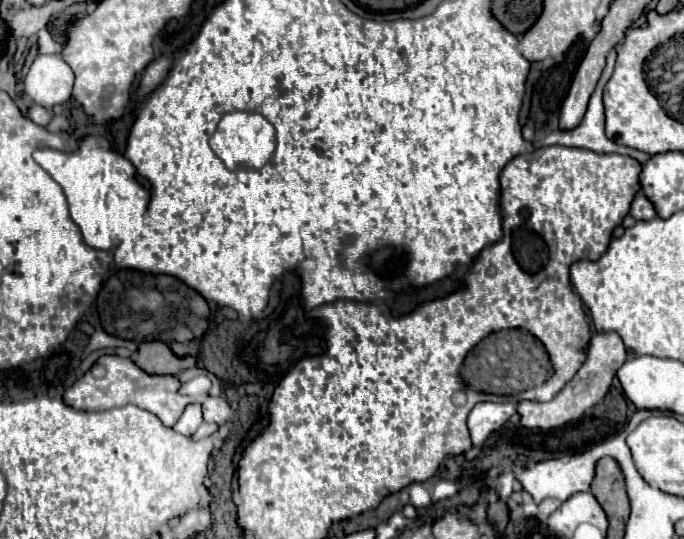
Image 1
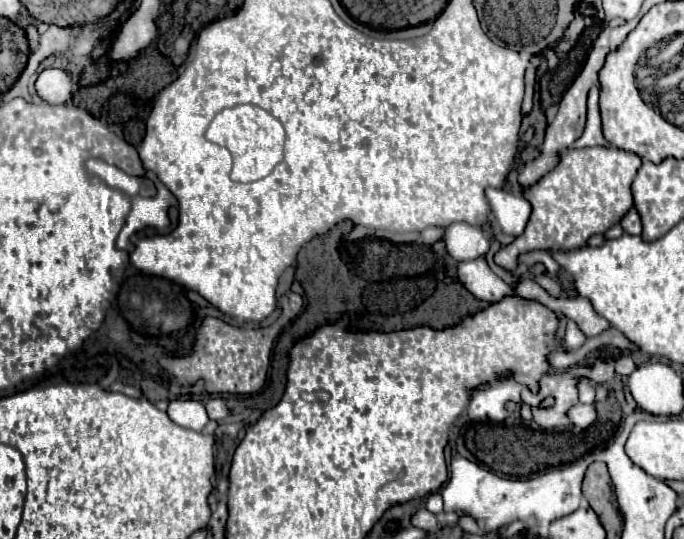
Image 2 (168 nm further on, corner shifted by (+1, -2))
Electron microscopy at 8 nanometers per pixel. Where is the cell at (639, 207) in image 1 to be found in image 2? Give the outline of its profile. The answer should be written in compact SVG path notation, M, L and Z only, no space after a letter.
M634 207L624 215L622 227L624 227L624 231L630 233L630 235L640 235L640 233L642 233L642 221L640 221L640 215L638 215L638 211L636 211Z

